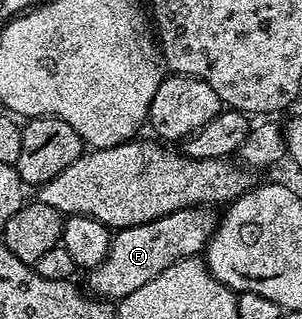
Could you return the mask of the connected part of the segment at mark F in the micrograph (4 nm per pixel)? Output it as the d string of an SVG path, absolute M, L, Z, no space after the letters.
M210 205L182 208L150 223L115 230L104 261L89 272L89 294L106 301L120 301L128 293L136 293L140 285L148 285L152 277L164 273L168 265L201 256L218 227L219 216L214 211Z

